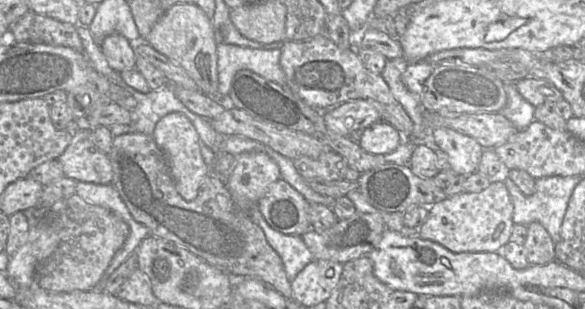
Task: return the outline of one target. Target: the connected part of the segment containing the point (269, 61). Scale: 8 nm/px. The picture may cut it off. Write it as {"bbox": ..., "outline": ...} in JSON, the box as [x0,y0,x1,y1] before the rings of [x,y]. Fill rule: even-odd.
{"bbox":[217,44,286,97],"outline":[[[217,44],[218,92],[226,97],[231,89],[234,75],[242,69],[259,74],[267,81],[286,85],[280,65],[280,49],[254,49],[235,44]]]}

